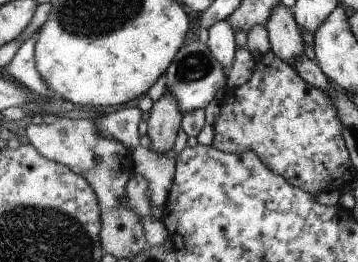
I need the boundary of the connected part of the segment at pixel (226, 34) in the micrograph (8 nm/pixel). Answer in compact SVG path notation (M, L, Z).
M227 20L216 21L208 29L208 46L228 75L236 53L235 31Z

